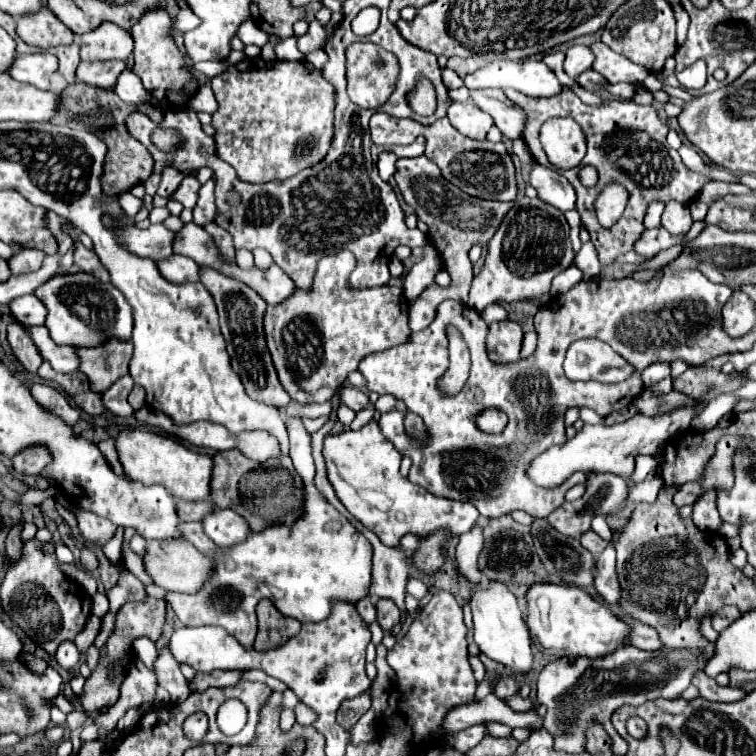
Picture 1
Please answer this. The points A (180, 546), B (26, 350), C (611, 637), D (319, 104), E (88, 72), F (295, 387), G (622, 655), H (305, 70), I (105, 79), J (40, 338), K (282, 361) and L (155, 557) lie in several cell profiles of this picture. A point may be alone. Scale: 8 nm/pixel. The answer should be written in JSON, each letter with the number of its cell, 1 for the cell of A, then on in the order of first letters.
{"A":1,"B":2,"C":3,"D":4,"E":5,"F":6,"G":7,"H":4,"I":5,"J":8,"K":6,"L":1}

